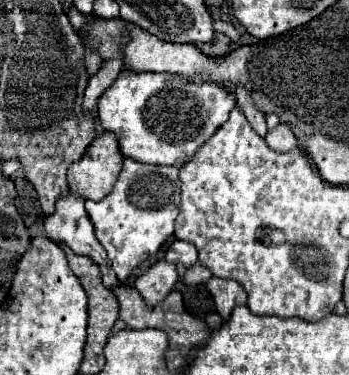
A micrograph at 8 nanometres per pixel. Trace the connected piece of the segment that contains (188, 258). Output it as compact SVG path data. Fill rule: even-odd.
M174 240L166 252L166 260L174 262L174 264L182 262L184 266L192 266L198 260L196 246L192 242L186 242L186 240Z

